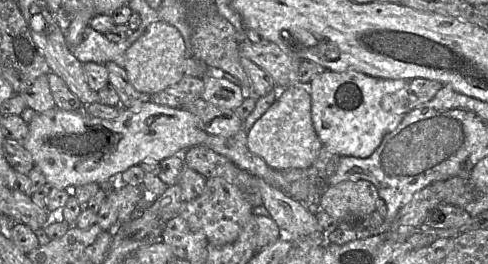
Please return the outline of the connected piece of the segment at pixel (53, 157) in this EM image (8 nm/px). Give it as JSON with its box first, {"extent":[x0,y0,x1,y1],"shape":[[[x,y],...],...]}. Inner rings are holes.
{"extent":[22,100,209,190],"shape":[[[147,100],[124,109],[119,116],[112,119],[95,118],[86,113],[57,107],[37,113],[28,123],[28,135],[22,143],[50,188],[71,190],[88,183],[106,186],[133,165],[143,162],[161,163],[166,158],[182,155],[188,148],[202,145],[208,136],[209,134],[199,127],[198,120],[187,110],[158,105]]]}

